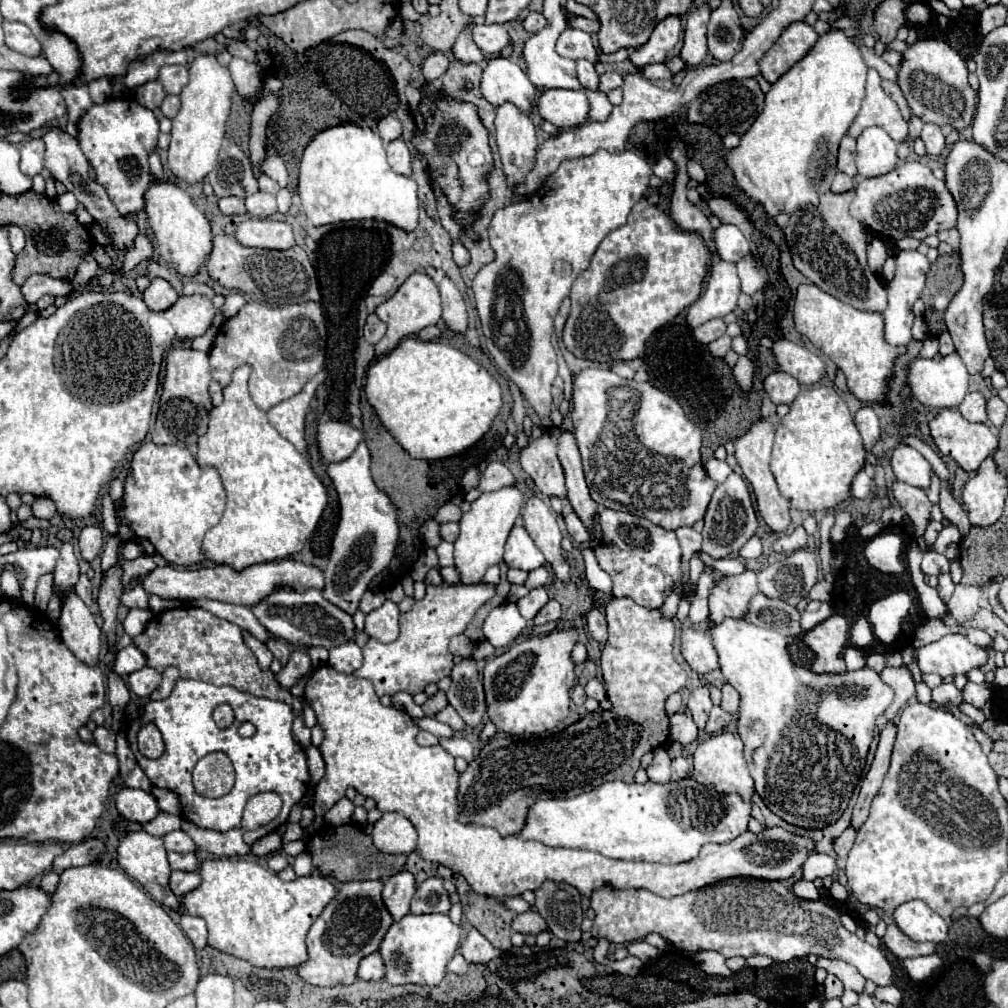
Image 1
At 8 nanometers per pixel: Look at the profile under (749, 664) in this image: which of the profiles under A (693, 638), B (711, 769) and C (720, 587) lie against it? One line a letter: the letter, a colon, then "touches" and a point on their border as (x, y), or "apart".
A: touches (715, 648)
B: touches (746, 760)
C: touches (727, 617)

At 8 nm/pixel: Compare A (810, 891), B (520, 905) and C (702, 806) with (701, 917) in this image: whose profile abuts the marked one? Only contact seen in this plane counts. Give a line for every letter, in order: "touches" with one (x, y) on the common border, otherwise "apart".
A: touches (801, 897)
B: apart
C: apart

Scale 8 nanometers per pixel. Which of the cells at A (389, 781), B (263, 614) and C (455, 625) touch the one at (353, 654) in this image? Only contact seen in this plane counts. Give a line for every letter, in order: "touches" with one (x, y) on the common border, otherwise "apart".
A: touches (339, 671)
B: touches (341, 643)
C: touches (362, 660)

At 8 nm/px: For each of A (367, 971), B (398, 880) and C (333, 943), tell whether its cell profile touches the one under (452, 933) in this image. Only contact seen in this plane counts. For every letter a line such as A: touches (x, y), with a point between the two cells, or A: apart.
A: touches (383, 962)
B: touches (401, 917)
C: touches (384, 935)

